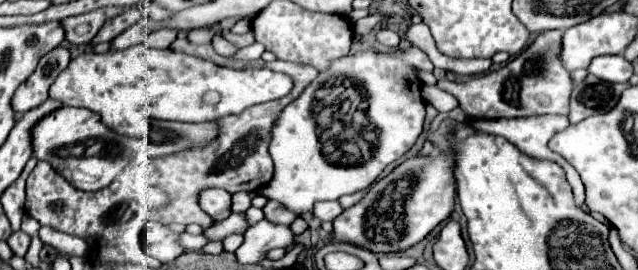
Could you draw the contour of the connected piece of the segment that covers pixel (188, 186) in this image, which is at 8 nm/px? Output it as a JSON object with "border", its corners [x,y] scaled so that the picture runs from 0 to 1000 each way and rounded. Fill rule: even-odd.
{"border":[[[409,226],[409,241],[422,248],[428,263],[450,270],[459,293],[456,344],[434,374],[390,396],[387,411],[381,411],[375,426],[343,441],[340,448],[346,463],[343,515],[337,515],[337,530],[328,530],[324,544],[315,544],[312,559],[284,559],[274,574],[240,589],[237,670],[240,670],[240,685],[246,685],[259,715],[265,715],[265,730],[268,730],[268,752],[255,781],[243,789],[246,819],[252,819],[259,833],[262,826],[312,826],[315,833],[315,811],[309,811],[306,730],[312,722],[312,707],[318,693],[346,693],[359,715],[371,715],[371,707],[403,707],[418,670],[425,670],[425,656],[428,656],[428,589],[422,574],[425,478],[428,478],[434,433],[440,426],[440,411],[459,367],[466,367],[484,307],[491,307],[491,293],[497,285],[497,263],[494,263],[494,248],[481,248],[472,233],[466,241],[456,226],[428,226],[428,233]]]}

